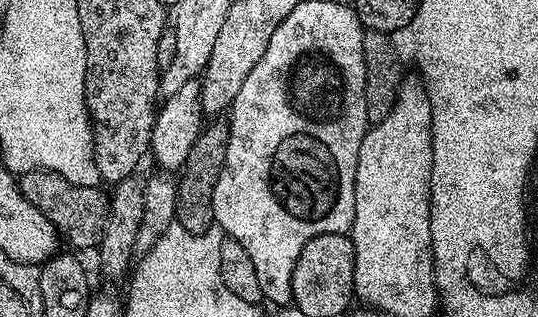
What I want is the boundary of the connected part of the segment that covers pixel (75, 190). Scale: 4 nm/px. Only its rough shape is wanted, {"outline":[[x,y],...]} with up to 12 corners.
{"outline":[[58,172],[19,175],[20,191],[73,251],[99,247],[110,201]]}

